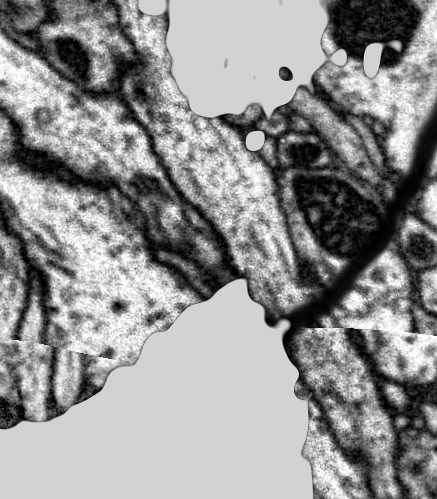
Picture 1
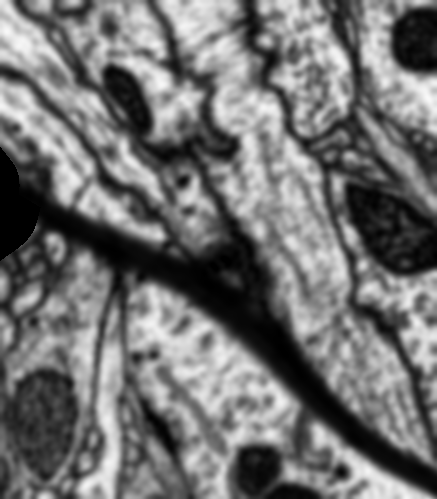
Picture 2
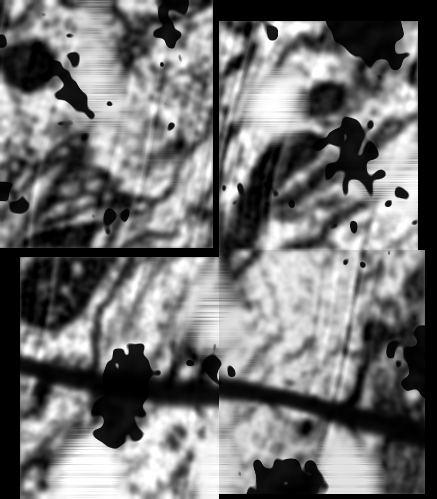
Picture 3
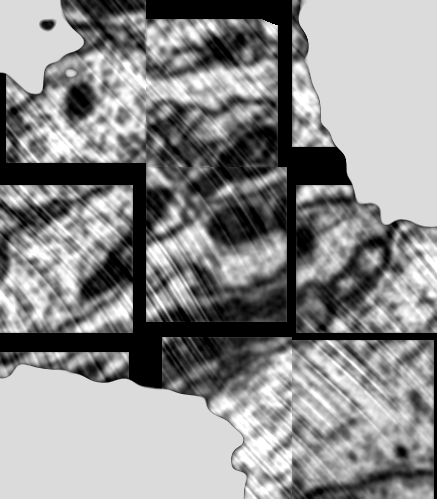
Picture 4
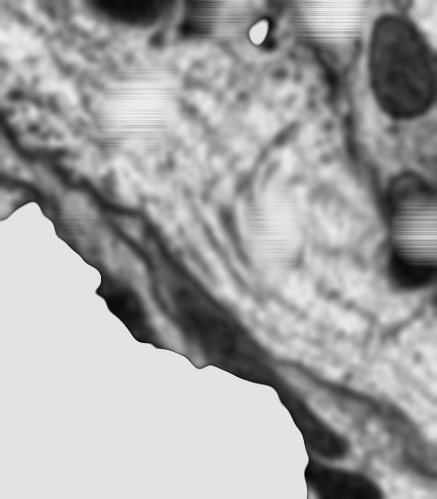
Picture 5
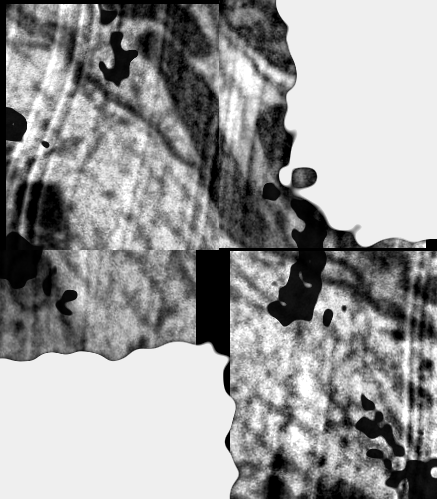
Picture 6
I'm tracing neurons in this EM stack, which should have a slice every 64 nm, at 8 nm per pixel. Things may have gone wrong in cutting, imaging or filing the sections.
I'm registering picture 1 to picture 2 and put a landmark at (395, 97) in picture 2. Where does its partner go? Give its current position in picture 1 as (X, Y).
(342, 79)

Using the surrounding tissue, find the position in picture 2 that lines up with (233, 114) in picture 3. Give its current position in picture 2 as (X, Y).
(194, 49)

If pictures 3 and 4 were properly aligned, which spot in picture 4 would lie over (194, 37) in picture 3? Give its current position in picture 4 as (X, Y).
(30, 278)

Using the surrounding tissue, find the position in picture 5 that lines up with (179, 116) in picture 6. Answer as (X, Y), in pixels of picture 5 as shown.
(294, 391)

